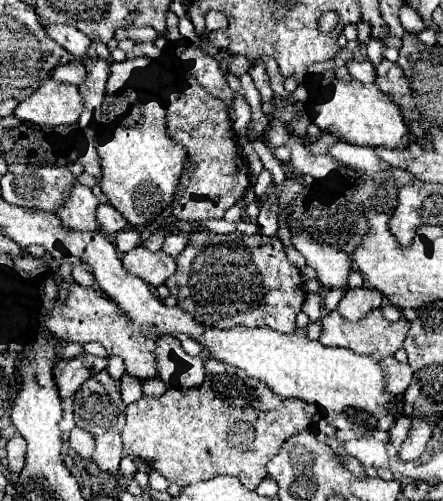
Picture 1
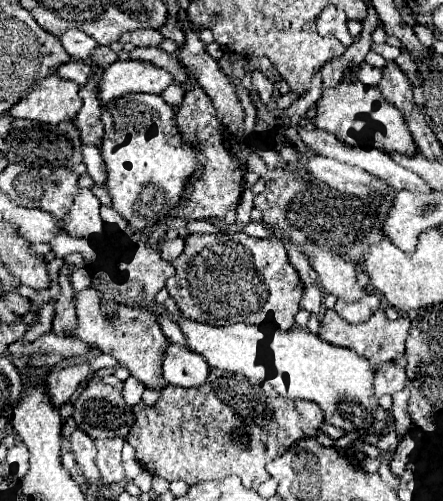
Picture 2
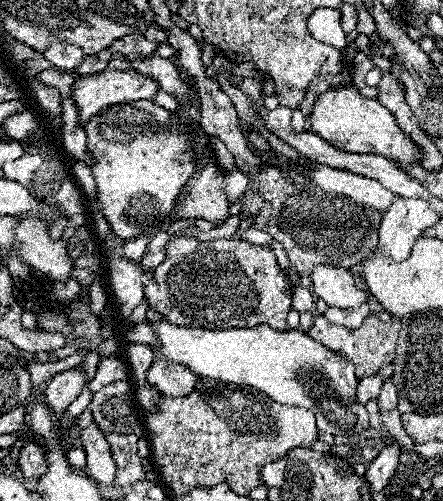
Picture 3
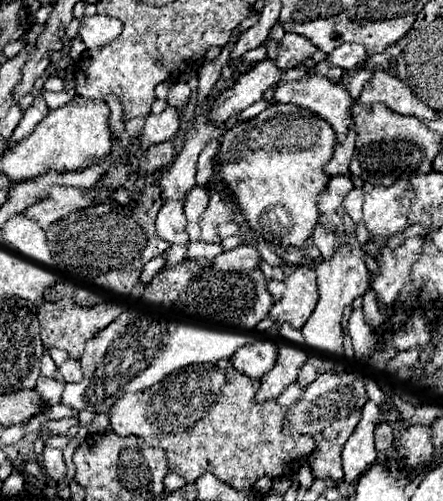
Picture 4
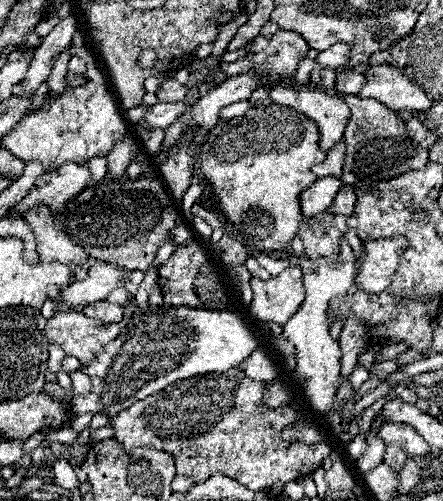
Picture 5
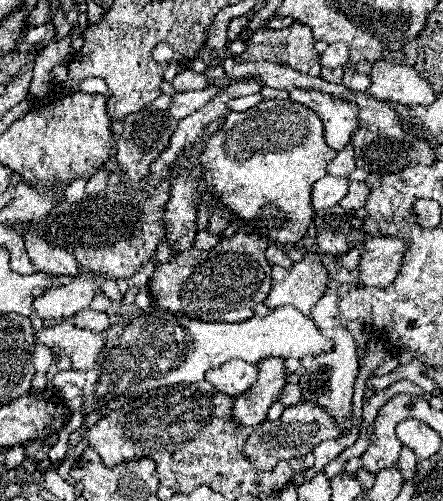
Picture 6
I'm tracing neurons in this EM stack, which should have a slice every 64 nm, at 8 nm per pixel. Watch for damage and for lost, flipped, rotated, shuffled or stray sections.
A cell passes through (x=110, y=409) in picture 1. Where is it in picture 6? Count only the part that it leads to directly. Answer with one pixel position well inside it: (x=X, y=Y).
(x=301, y=428)

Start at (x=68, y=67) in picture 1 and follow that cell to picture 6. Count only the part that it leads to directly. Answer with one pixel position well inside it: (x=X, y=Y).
(x=355, y=81)

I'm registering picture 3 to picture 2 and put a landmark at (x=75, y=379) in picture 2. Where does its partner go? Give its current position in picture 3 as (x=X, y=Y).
(x=90, y=373)

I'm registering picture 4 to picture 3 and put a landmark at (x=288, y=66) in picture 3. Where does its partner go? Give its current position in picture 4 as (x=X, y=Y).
(x=141, y=72)

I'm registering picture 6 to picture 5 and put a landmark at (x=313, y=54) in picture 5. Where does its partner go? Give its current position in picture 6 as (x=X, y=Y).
(x=321, y=50)

